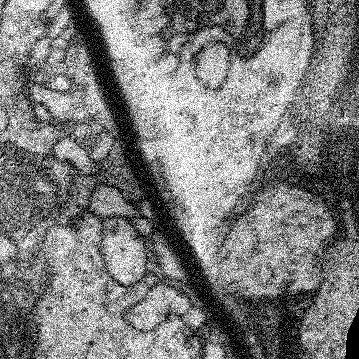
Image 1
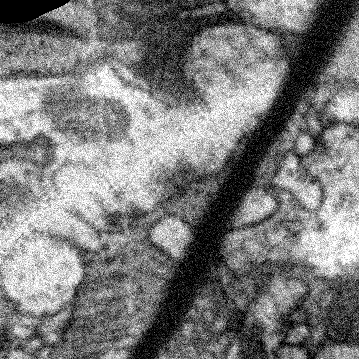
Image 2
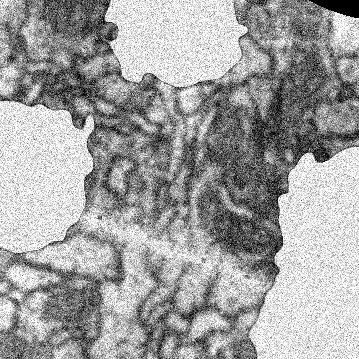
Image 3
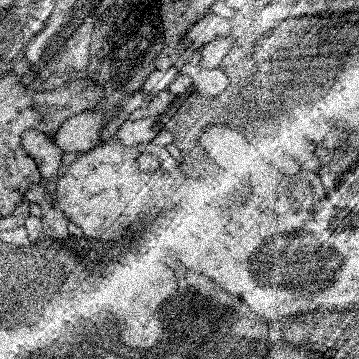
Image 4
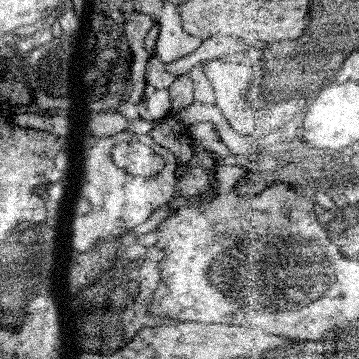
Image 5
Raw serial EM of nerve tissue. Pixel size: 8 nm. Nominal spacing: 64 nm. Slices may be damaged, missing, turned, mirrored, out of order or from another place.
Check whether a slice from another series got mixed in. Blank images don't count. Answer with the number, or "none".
3

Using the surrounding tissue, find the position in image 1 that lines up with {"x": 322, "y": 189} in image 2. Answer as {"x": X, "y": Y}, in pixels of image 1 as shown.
{"x": 142, "y": 328}

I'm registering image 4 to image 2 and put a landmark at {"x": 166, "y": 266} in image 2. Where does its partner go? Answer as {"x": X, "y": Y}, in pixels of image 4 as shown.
{"x": 229, "y": 119}

